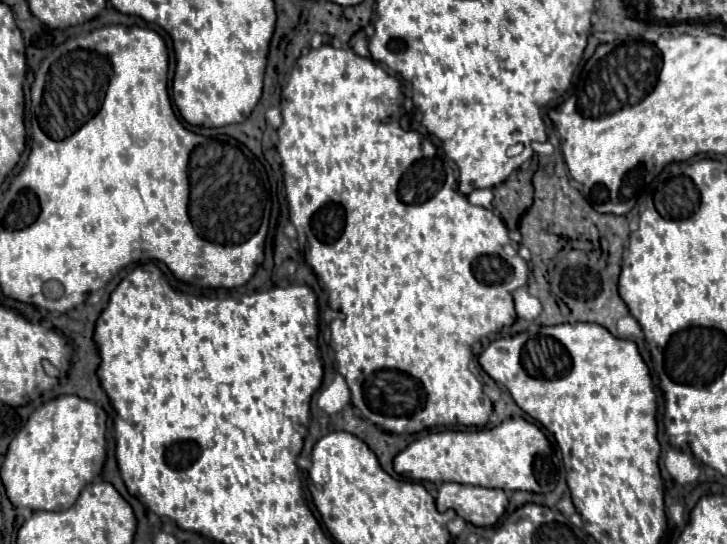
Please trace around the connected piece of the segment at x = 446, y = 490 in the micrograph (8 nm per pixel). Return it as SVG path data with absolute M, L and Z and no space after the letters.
M444 483L438 489L436 509L454 509L464 521L476 527L494 525L508 505L506 493L502 489L486 489L476 485Z

